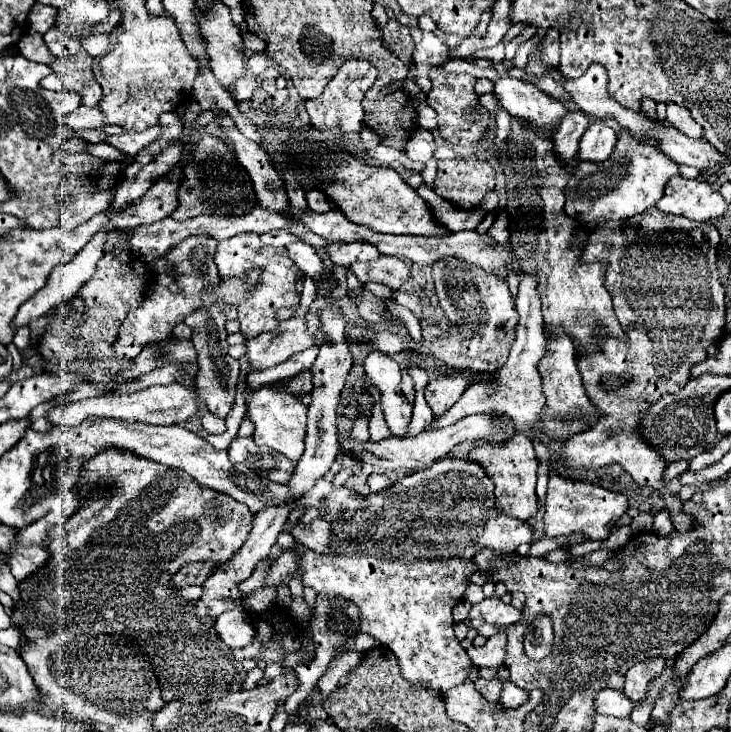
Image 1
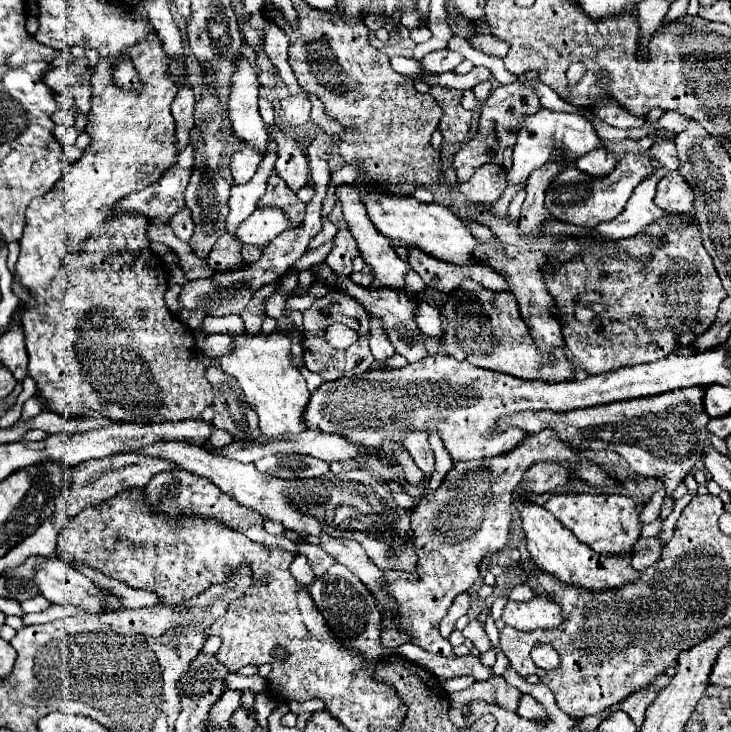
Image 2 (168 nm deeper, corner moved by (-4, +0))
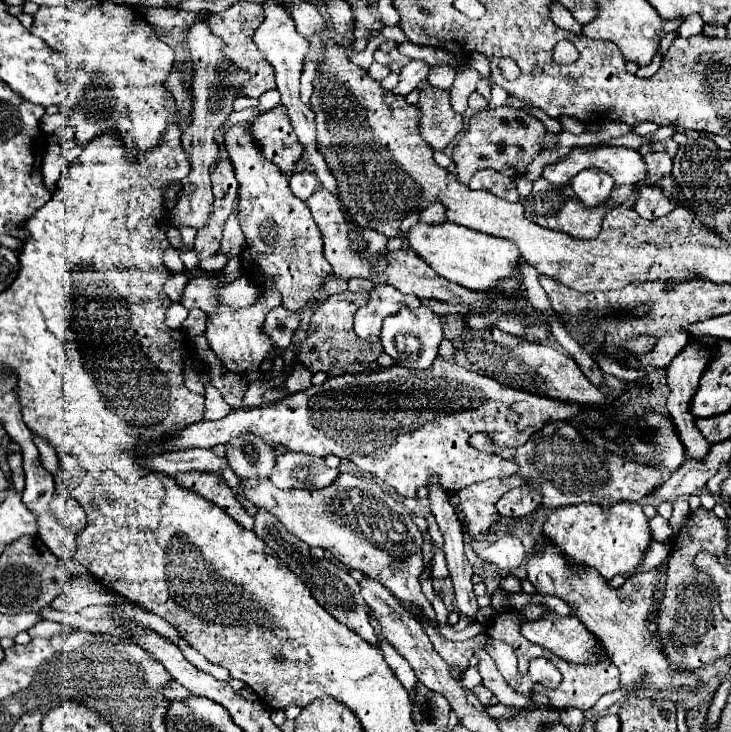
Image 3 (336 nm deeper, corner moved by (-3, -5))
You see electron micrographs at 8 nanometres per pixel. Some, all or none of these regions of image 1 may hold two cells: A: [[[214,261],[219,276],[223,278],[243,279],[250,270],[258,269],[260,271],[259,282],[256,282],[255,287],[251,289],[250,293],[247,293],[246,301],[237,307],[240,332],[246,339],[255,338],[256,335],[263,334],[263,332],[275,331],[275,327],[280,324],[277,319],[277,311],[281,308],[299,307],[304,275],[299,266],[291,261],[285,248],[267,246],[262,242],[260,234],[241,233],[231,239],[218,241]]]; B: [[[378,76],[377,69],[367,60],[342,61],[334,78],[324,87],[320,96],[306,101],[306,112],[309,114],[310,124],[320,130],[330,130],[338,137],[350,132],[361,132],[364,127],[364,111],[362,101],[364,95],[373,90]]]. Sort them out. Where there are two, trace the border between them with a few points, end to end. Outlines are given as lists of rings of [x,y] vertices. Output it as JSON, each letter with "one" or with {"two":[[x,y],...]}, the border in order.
{"A":"one","B":"one"}

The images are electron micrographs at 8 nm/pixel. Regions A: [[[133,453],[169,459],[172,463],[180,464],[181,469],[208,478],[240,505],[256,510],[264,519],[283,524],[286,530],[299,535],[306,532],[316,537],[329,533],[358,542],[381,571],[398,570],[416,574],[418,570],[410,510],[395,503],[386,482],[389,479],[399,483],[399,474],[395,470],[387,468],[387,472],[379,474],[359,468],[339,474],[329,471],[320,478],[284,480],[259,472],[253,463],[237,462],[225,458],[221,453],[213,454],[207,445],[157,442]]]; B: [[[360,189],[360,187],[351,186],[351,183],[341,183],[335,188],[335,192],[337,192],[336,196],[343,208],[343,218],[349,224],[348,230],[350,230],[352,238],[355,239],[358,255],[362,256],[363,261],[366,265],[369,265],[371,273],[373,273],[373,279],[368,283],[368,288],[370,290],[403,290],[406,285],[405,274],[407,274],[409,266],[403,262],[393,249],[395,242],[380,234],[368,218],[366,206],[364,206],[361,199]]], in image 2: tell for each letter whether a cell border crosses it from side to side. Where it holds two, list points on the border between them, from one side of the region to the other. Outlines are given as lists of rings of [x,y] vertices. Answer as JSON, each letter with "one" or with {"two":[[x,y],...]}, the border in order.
{"A":"one","B":"one"}

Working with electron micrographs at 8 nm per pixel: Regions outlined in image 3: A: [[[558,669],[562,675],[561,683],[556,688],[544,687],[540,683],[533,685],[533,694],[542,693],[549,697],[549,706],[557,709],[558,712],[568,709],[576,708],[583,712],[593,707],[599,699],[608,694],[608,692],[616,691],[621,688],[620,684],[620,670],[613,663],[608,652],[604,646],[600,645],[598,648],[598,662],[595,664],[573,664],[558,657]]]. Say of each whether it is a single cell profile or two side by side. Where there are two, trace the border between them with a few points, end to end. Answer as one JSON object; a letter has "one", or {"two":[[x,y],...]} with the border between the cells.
{"A":"one"}

